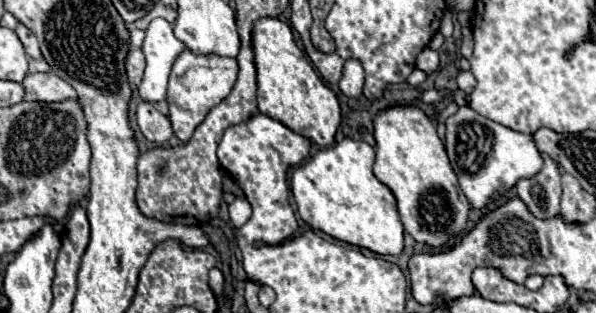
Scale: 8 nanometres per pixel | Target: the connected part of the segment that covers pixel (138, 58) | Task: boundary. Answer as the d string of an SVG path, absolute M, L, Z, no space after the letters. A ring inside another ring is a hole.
M132 48L126 56L126 72L128 72L128 80L130 83L138 86L142 81L145 69L145 57L138 48Z

